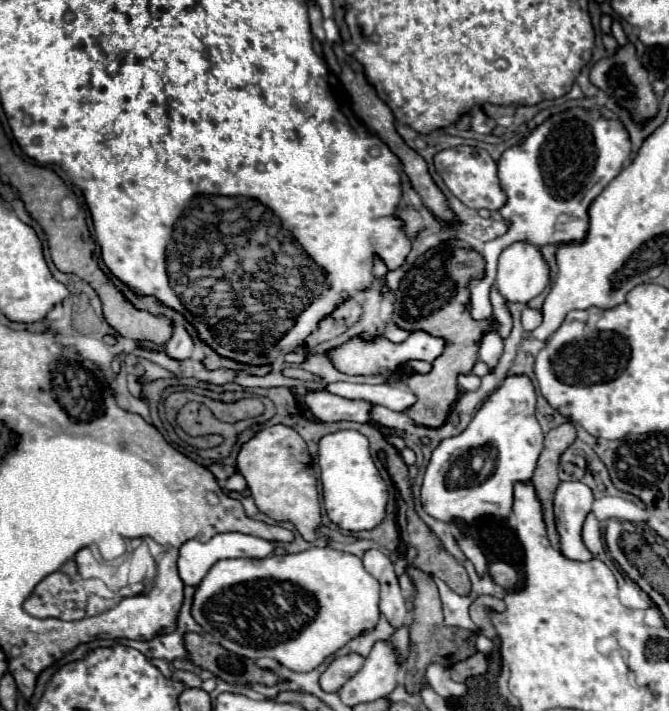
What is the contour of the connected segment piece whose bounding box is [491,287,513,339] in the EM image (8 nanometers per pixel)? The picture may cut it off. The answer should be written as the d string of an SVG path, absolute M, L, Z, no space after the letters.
M491 287L491 303L493 303L493 317L495 317L497 325L499 325L497 331L499 331L501 337L505 339L505 337L509 335L509 331L511 331L513 319L511 319L511 315L509 315L509 311L505 309L505 301L499 297L499 293L495 291L495 287Z

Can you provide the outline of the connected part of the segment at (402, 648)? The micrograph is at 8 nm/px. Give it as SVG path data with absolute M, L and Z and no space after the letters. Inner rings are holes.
M405 627L397 629L393 633L391 641L393 641L393 647L395 647L397 655L399 655L399 663L403 663L405 657L407 657L407 651L409 651L409 633L407 633L407 629Z

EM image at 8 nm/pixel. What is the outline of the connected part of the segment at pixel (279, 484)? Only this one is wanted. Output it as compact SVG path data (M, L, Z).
M283 423L261 429L253 439L241 445L237 471L247 479L251 497L259 511L279 521L291 521L305 541L317 539L317 531L321 527L317 479L307 443L299 439L299 433L295 429Z

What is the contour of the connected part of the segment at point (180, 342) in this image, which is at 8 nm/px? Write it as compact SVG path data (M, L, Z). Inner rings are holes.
M181 325L181 327L175 327L173 337L171 337L169 343L165 345L167 353L169 353L173 359L187 359L187 357L191 357L193 347L195 347L193 337L191 337L191 333L187 331L187 327L183 327L183 325Z

